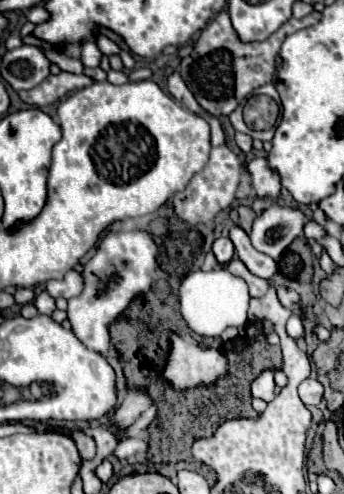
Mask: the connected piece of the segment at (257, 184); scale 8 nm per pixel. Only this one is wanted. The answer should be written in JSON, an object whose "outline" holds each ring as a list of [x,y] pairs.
{"outline":[[[252,159],[248,163],[248,171],[252,175],[252,187],[256,189],[258,197],[268,197],[276,199],[280,195],[280,175],[268,165],[268,161],[262,159]]]}

